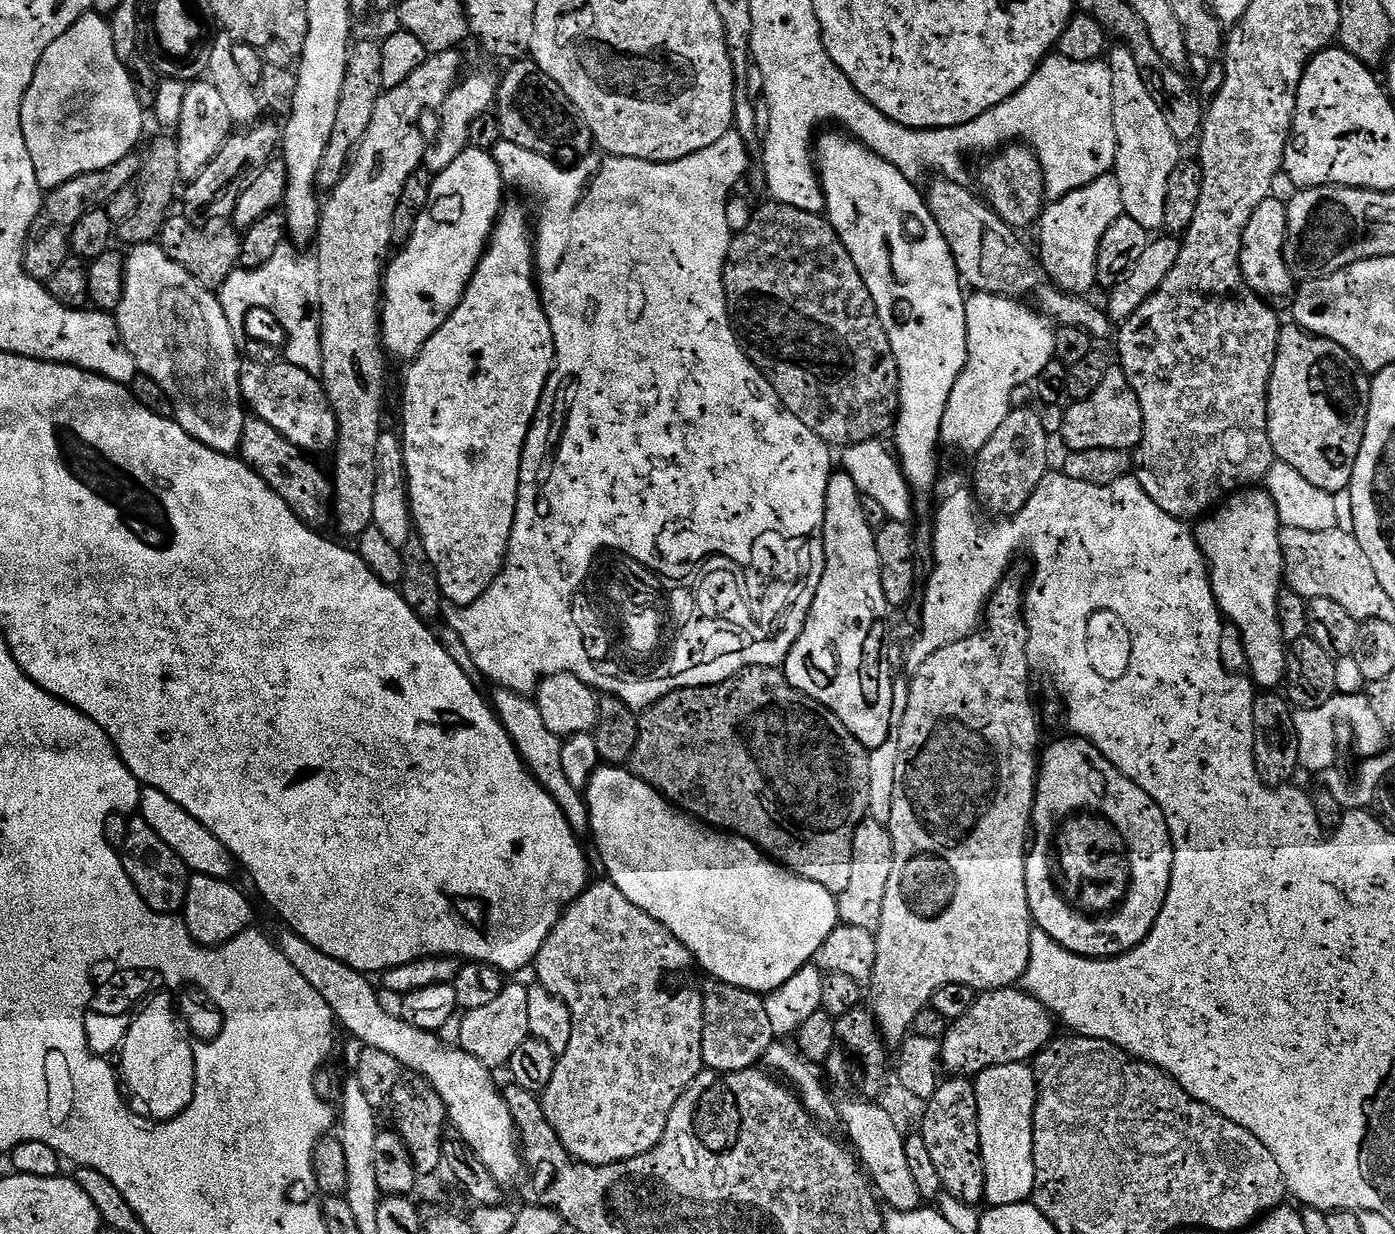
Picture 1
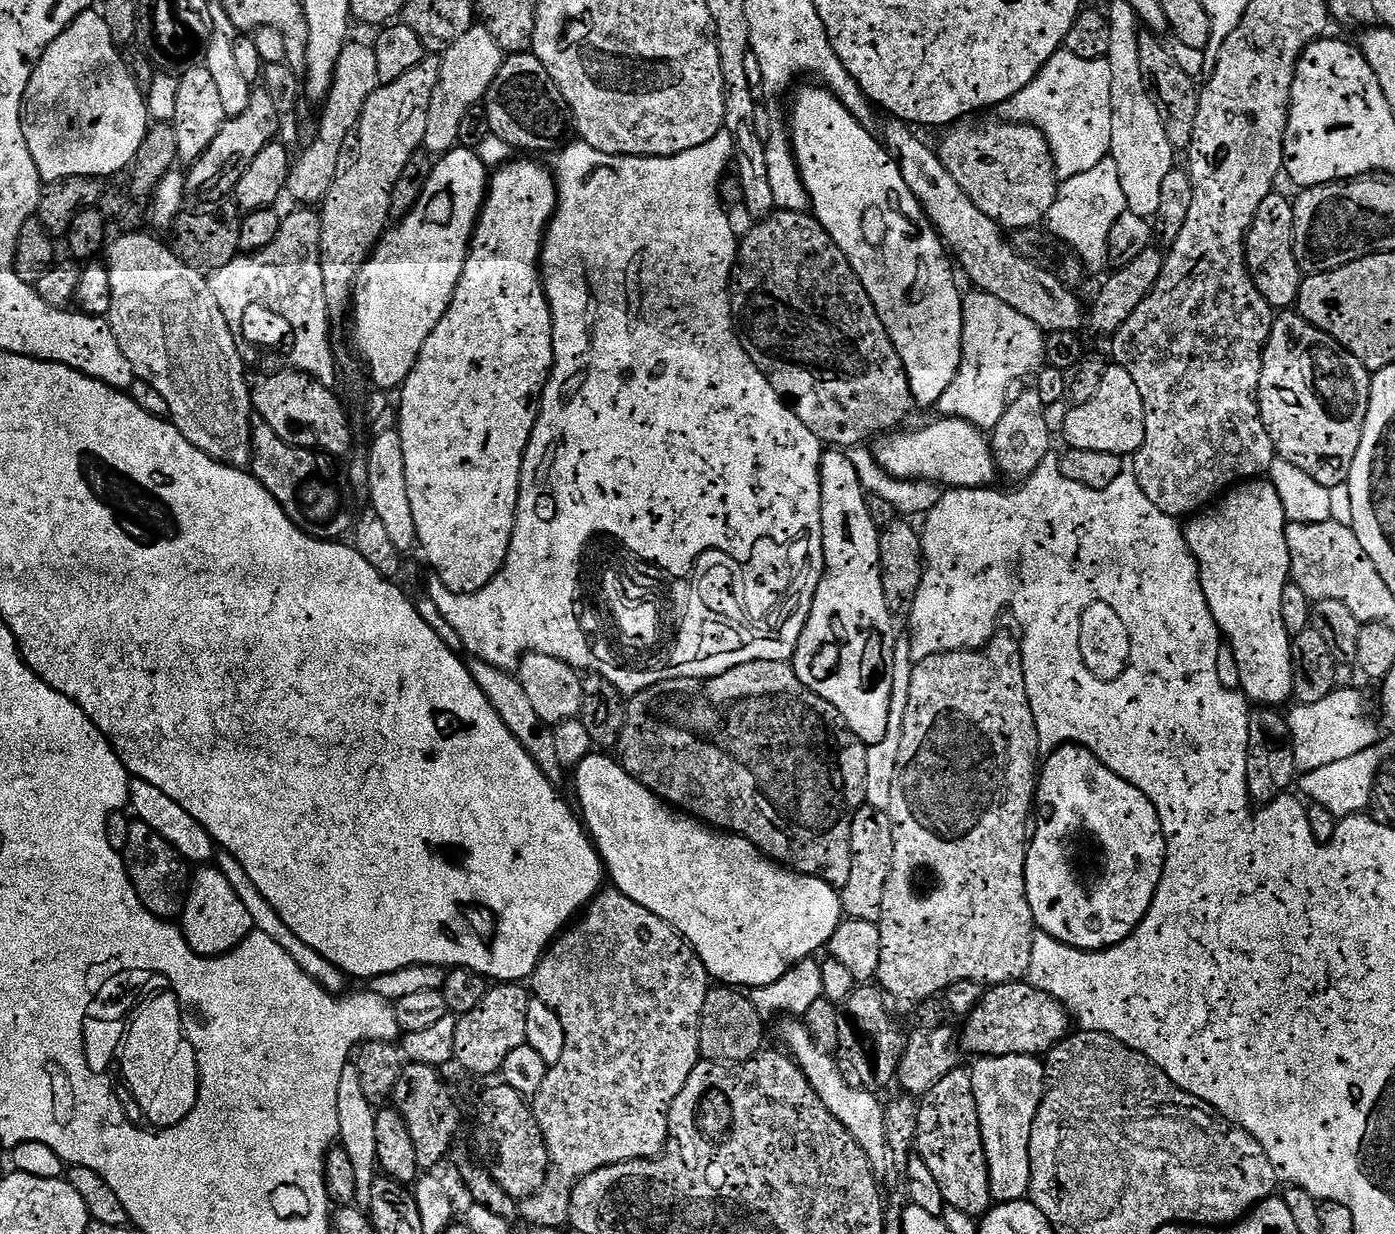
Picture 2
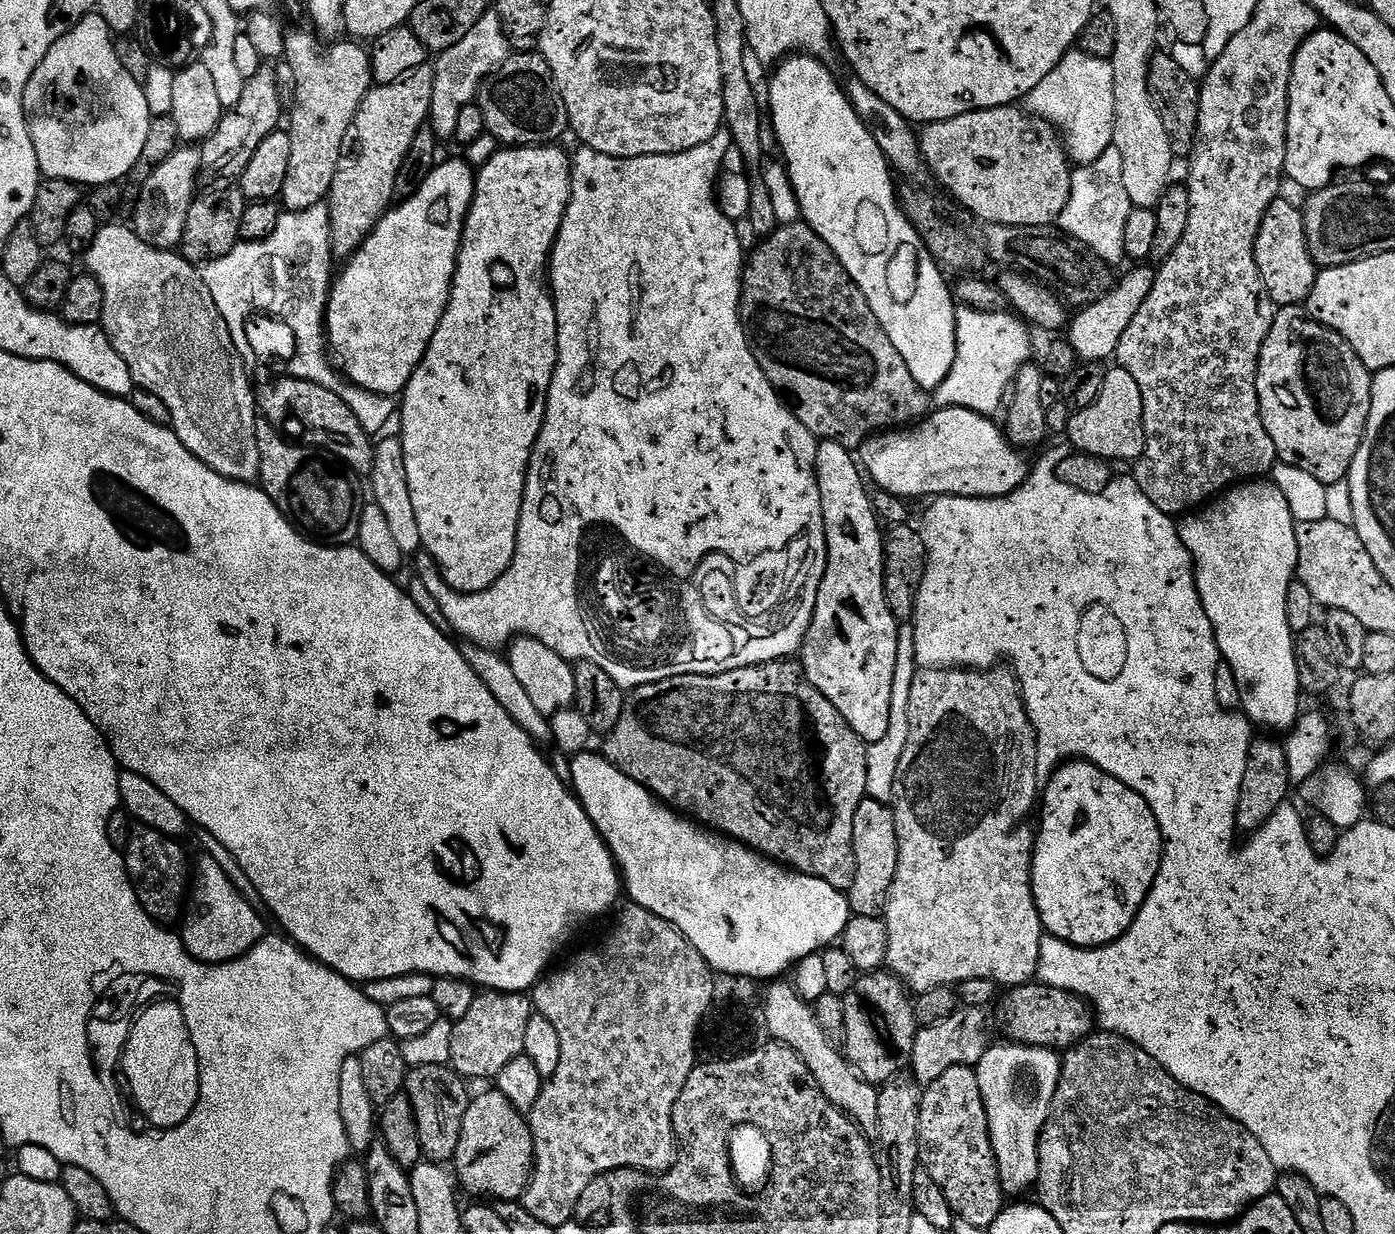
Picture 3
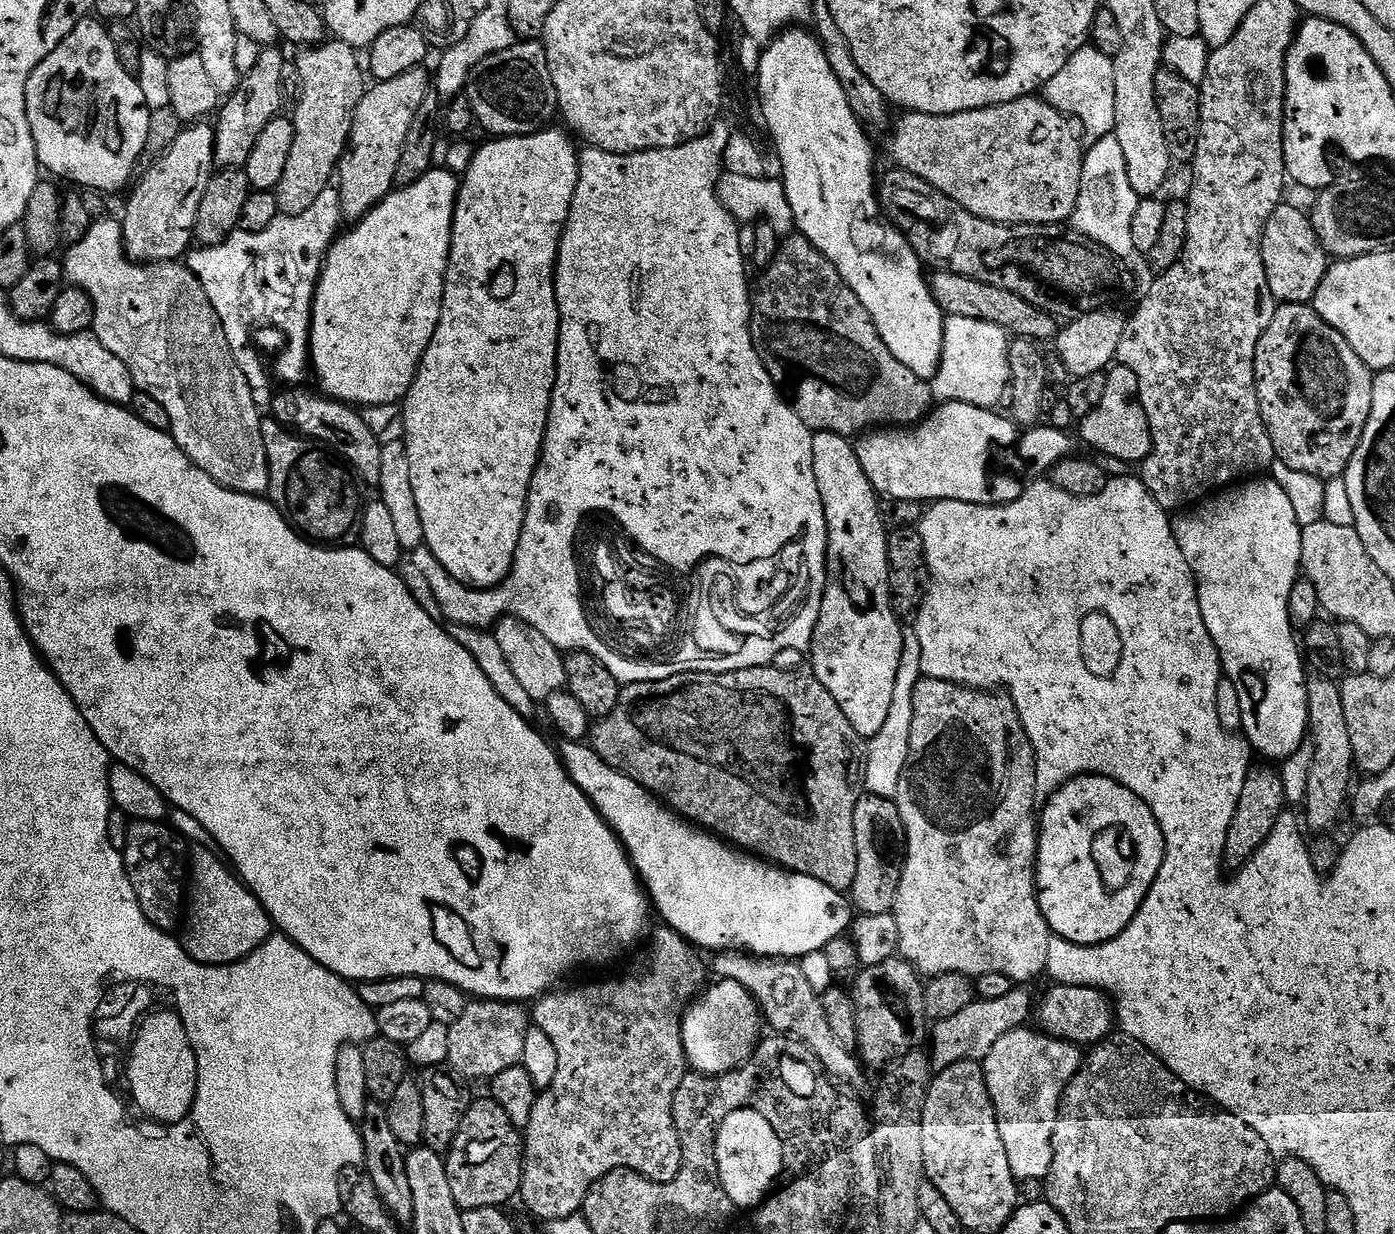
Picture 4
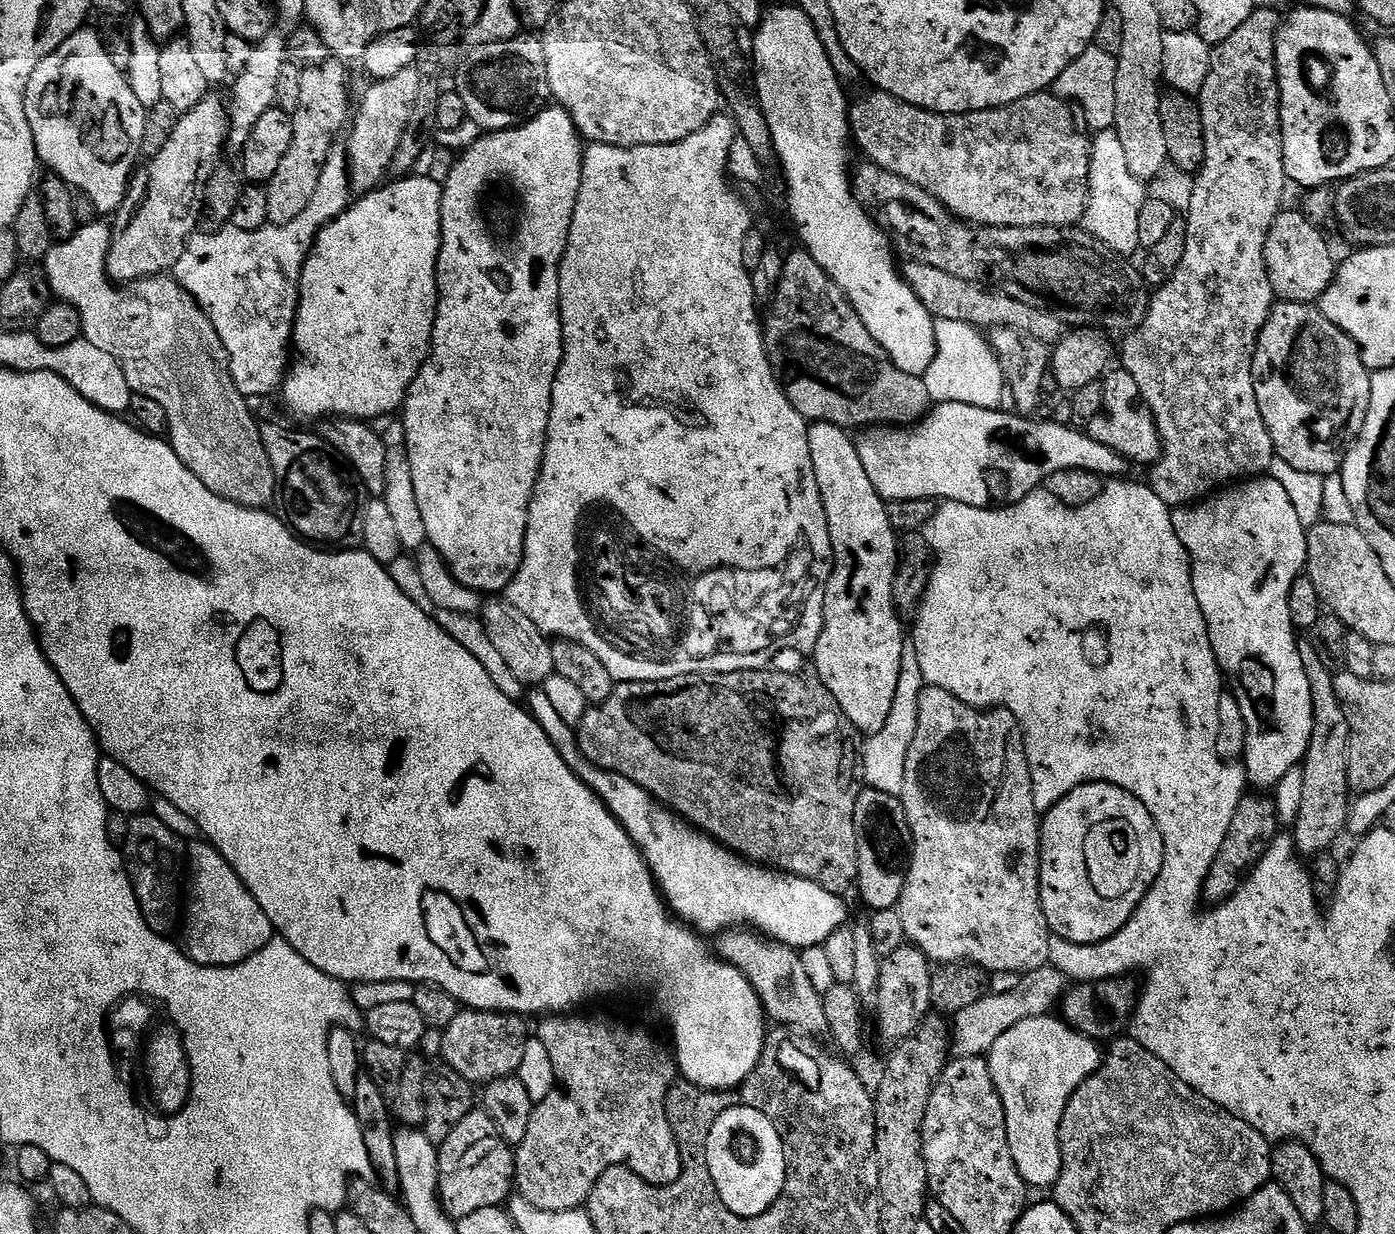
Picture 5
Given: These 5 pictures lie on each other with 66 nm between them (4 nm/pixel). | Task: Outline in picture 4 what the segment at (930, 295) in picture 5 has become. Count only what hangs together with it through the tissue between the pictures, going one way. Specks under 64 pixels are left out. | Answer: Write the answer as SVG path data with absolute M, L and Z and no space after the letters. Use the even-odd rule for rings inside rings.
M933 271L931 275L932 297L948 316L978 318L982 322L990 322L1017 337L1033 342L1055 341L1058 331L1057 317L1040 311L1030 302L1018 298L1018 294L1010 294L1010 290L1002 290L998 286L990 286L986 282L978 282L974 278L966 278L962 274L954 274L953 272Z

